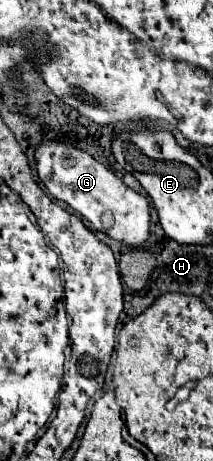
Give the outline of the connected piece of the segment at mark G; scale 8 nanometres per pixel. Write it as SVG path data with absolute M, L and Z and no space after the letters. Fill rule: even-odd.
M43 142L35 152L37 172L45 188L57 200L67 202L77 214L87 218L95 232L107 234L111 240L117 240L125 246L139 248L149 240L151 212L145 196L127 188L109 168L99 164L87 152L61 144L61 142ZM107 212L107 226L103 226L101 216Z

